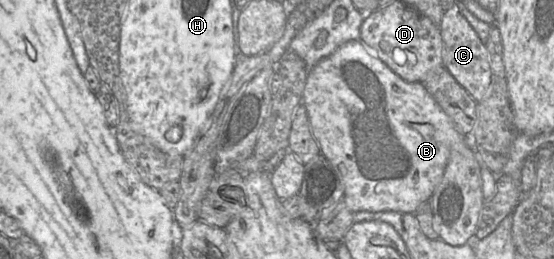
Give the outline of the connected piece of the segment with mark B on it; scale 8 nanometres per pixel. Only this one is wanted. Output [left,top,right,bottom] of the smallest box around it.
[302,39,470,213]

